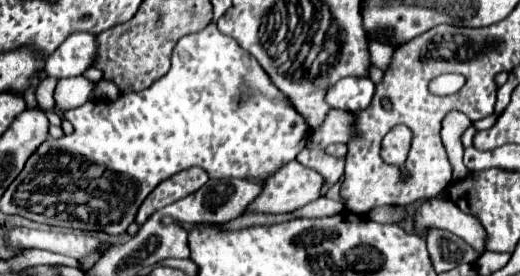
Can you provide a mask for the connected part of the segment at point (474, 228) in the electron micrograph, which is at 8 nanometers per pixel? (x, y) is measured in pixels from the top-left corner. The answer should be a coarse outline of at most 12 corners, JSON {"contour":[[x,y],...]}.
{"contour":[[429,199],[415,211],[415,231],[451,231],[485,251],[481,223],[447,199]]}

